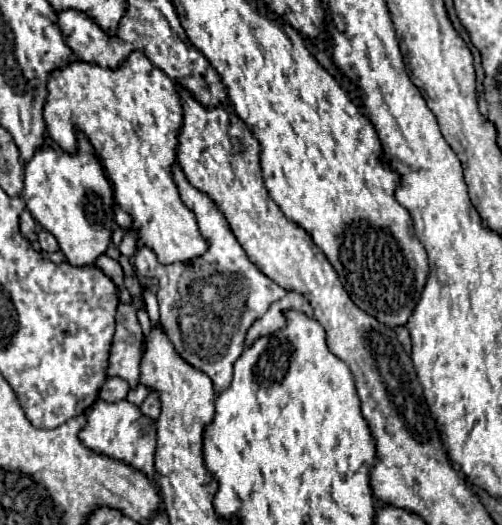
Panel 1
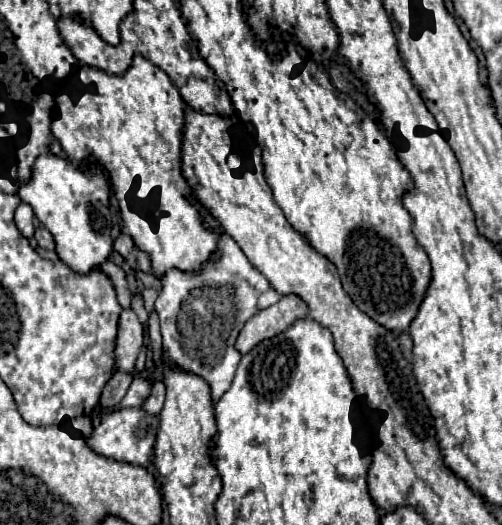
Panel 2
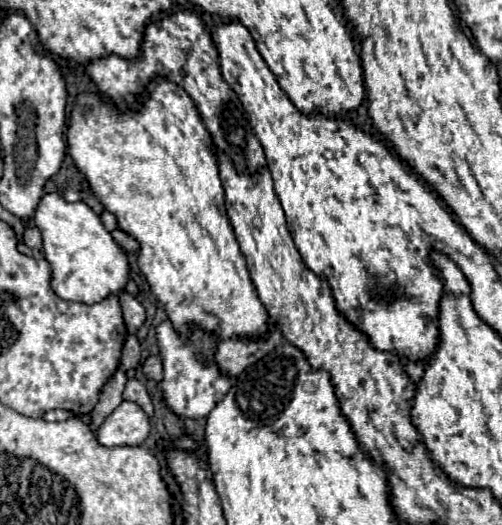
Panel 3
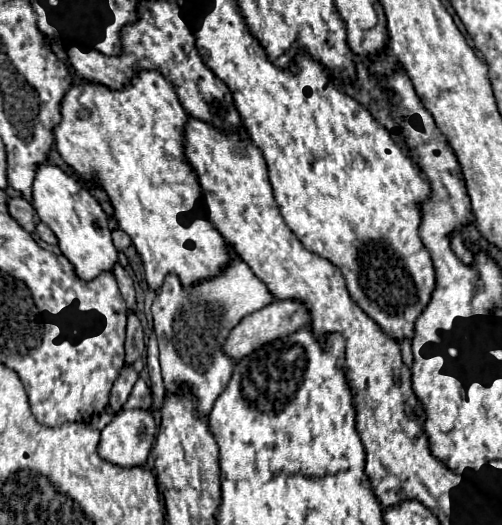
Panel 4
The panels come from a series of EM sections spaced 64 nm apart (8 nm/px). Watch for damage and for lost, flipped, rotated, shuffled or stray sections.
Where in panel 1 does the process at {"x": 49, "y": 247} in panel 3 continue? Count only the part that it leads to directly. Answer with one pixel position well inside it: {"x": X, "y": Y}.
{"x": 68, "y": 193}

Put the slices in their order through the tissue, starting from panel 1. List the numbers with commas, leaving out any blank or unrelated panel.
1, 2, 4, 3

